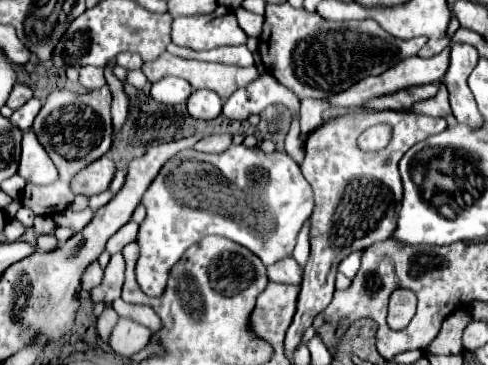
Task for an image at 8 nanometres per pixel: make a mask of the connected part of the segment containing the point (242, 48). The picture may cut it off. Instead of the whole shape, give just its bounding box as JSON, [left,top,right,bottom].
[167,43,253,65]

